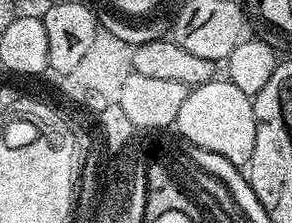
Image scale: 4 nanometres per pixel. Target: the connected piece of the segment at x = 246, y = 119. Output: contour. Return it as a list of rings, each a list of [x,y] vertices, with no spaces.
[[[215,77],[208,83],[202,83],[187,94],[184,105],[180,105],[178,124],[182,126],[185,135],[190,135],[190,141],[204,150],[226,157],[232,165],[245,168],[252,157],[252,145],[256,145],[256,117],[254,116],[254,100],[251,96],[240,93],[236,85],[232,85],[225,77]]]

